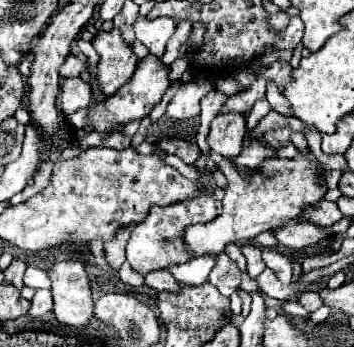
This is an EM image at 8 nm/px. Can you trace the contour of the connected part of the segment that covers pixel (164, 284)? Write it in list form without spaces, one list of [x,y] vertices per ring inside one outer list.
[[[158,269],[158,271],[150,271],[146,275],[146,281],[144,281],[148,287],[156,289],[156,291],[176,291],[178,289],[178,283],[174,281],[174,277],[170,275],[170,271],[166,269]]]

